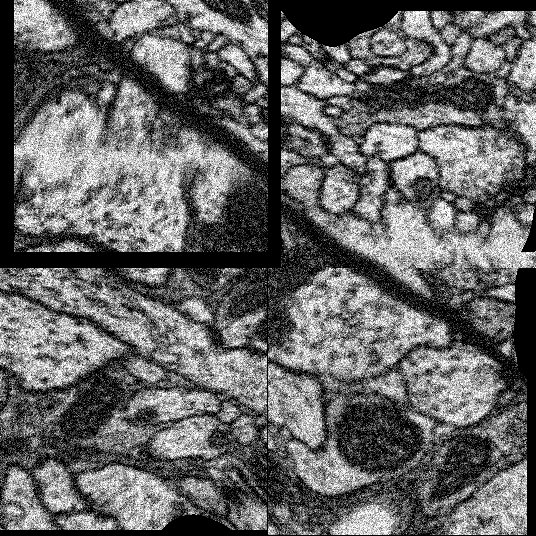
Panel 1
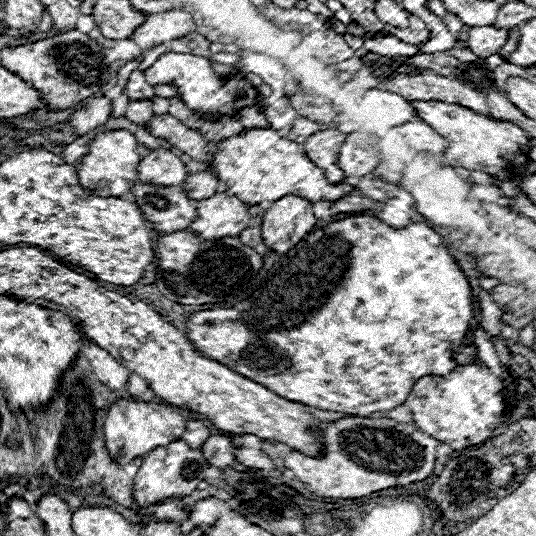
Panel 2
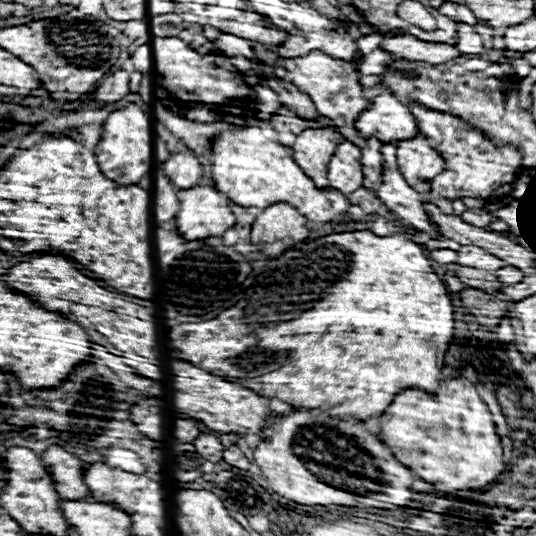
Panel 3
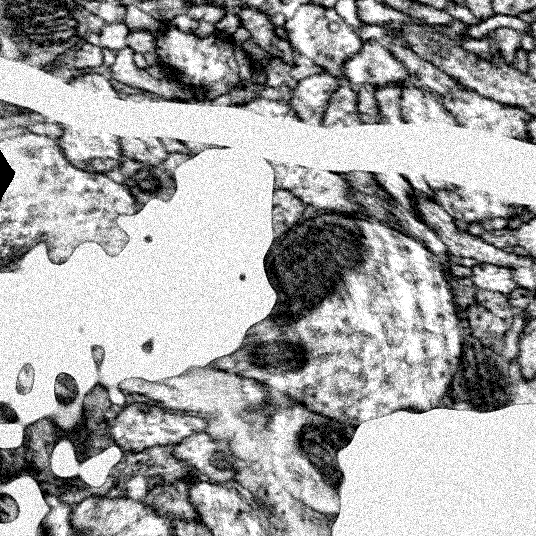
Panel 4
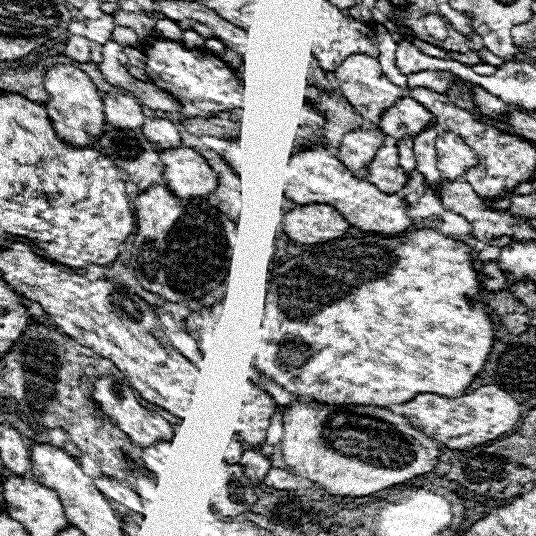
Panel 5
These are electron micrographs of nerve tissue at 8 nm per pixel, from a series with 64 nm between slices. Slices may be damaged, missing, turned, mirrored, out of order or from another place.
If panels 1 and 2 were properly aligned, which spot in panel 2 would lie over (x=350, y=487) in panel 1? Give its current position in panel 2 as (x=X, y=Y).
(x=367, y=491)

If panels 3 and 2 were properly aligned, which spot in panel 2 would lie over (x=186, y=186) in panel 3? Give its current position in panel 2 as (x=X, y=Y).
(x=200, y=196)

